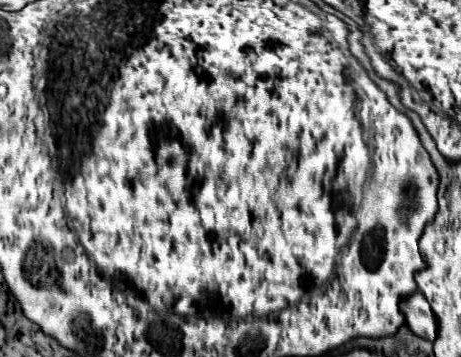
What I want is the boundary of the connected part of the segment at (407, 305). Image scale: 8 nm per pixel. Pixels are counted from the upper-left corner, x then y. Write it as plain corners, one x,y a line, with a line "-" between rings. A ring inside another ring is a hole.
419,291
407,295
401,303
399,303
401,313
405,315
405,325
423,339
433,341
437,337
437,323
433,317
433,311
427,303
427,299
423,299
423,295
419,295

